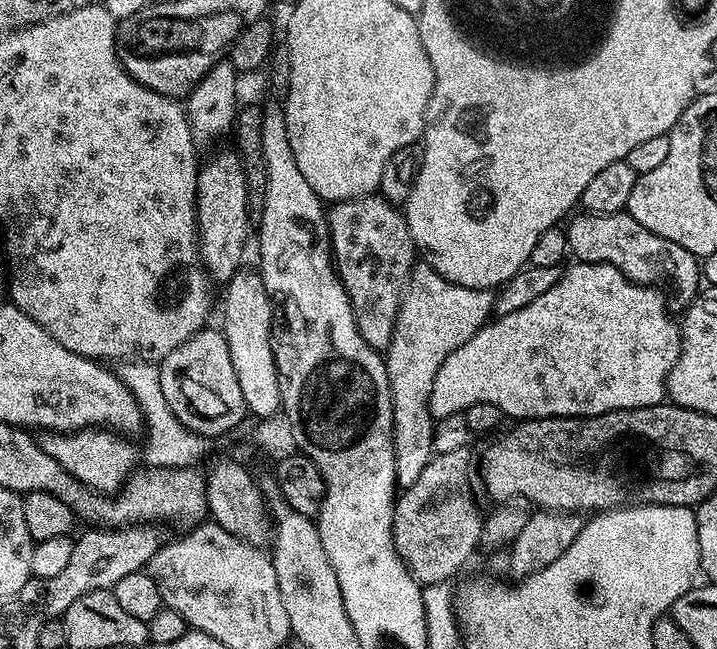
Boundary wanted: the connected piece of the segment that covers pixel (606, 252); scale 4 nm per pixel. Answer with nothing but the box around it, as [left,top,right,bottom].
[567,210,700,301]

